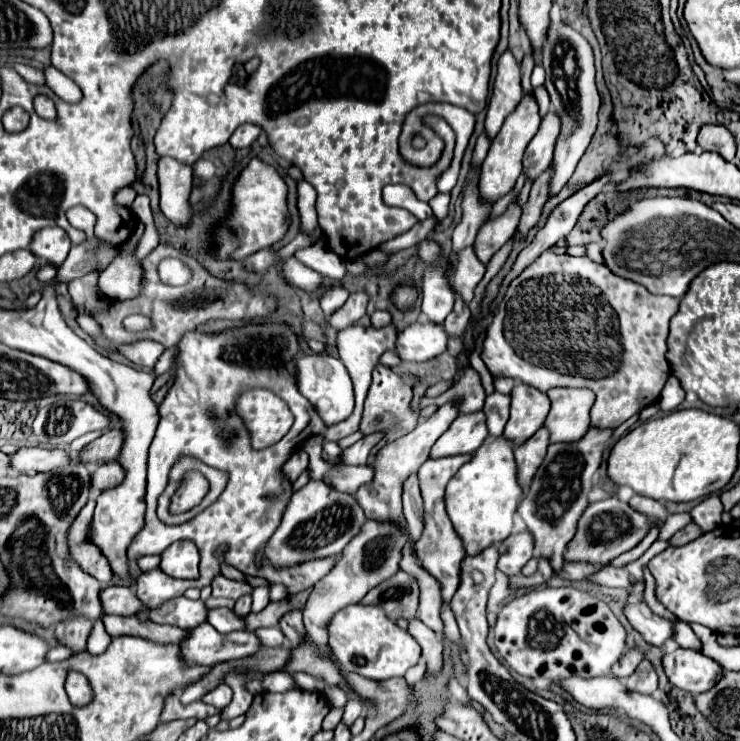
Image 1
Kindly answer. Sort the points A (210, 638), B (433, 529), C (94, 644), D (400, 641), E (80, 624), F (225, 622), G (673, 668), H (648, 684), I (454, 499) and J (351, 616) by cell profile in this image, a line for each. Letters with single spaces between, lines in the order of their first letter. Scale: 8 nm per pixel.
A
B
C
D J
E
F
G
H
I

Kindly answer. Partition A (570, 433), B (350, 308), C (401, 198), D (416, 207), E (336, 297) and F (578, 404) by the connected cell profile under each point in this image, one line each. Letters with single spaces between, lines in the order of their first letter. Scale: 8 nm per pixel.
A F
B
C D
E

